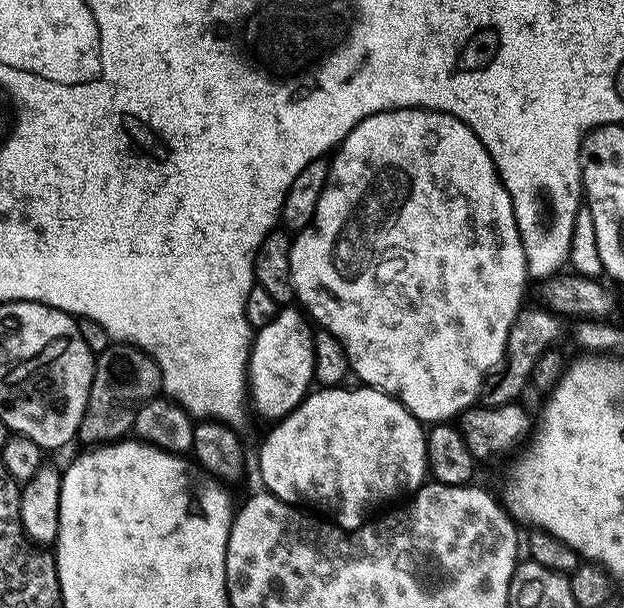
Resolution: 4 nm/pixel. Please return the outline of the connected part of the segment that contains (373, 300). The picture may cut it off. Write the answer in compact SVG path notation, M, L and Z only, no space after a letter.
M397 108L364 118L364 122L346 135L333 156L334 160L329 161L330 176L318 199L314 221L304 231L297 233L290 245L293 295L305 315L315 325L318 323L319 329L332 333L344 346L353 375L358 375L363 385L395 397L420 422L449 421L454 418L450 416L464 411L477 396L479 399L482 379L503 363L510 327L524 304L522 295L526 292L528 281L526 255L512 210L512 198L502 185L494 159L488 154L484 142L476 138L463 120L447 112L439 112L436 108Z

